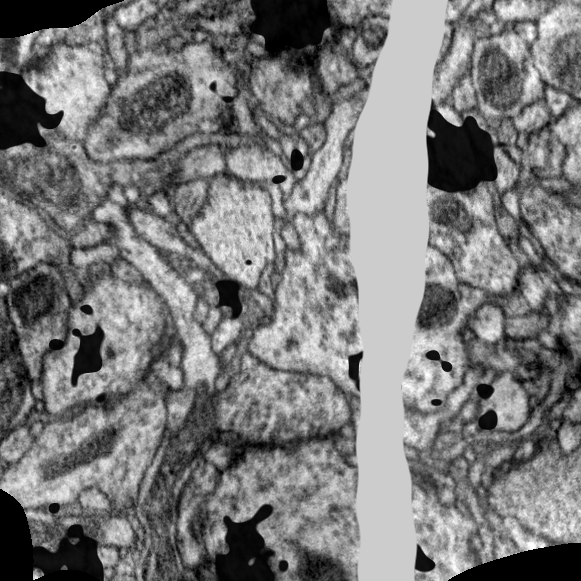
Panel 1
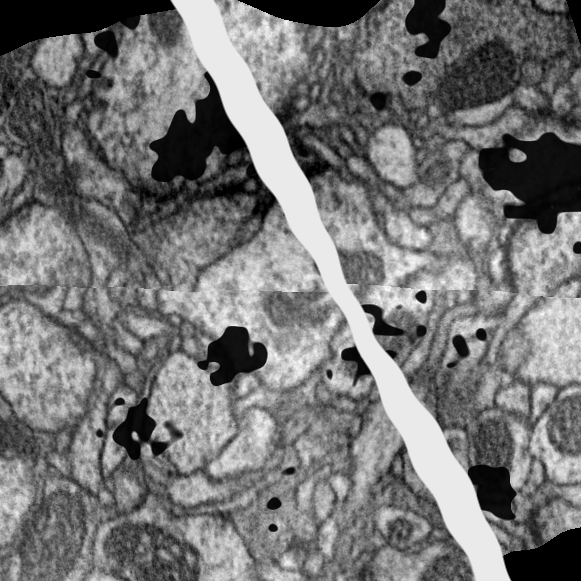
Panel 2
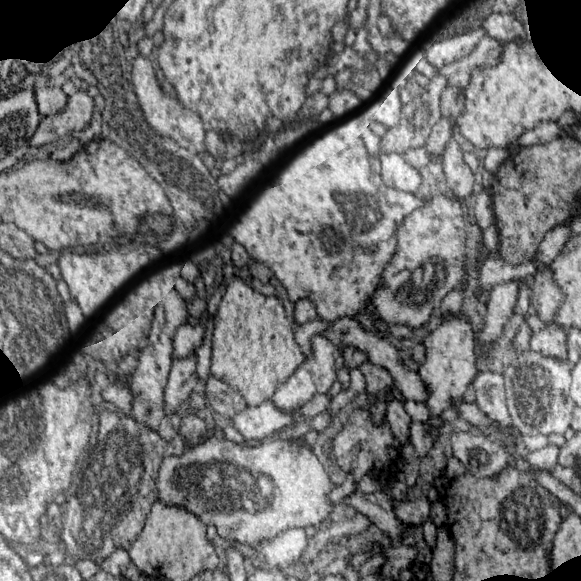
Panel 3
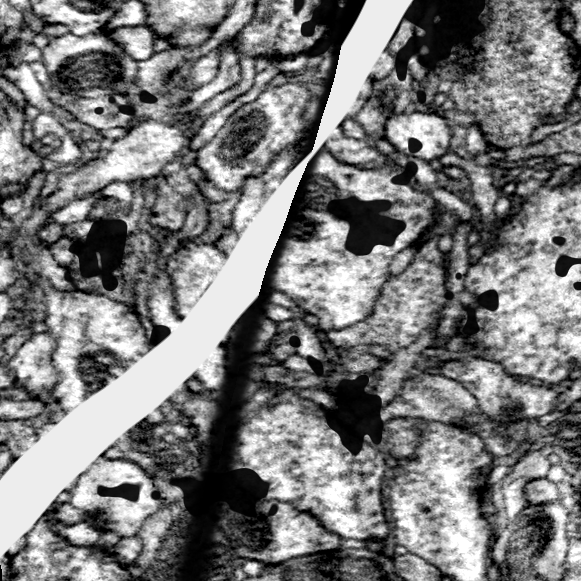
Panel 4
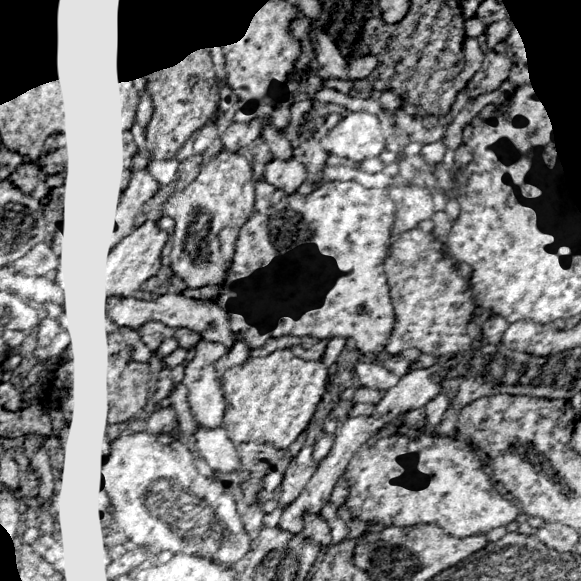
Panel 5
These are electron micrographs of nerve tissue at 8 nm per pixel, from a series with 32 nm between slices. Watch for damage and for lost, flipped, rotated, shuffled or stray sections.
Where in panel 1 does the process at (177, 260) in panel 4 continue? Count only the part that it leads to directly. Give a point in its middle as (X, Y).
(255, 162)

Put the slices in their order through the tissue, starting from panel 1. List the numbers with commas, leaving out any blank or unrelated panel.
1, 5, 3, 2, 4

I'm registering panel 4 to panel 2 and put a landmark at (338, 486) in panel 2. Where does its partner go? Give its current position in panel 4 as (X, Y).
(118, 192)

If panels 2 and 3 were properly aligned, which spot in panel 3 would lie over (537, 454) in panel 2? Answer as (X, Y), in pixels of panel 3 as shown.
(579, 399)

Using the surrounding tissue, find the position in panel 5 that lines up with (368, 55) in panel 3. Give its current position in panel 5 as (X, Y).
(426, 152)

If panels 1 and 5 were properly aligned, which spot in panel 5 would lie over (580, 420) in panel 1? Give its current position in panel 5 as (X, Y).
(346, 61)

